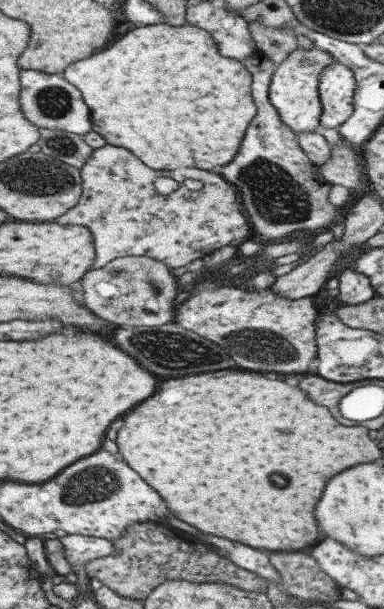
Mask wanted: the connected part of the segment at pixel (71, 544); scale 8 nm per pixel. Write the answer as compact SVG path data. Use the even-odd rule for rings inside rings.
M64 535L58 540L63 545L63 554L71 567L71 573L76 578L76 588L91 593L89 578L83 569L83 564L93 558L111 556L115 550L111 541L81 535Z

